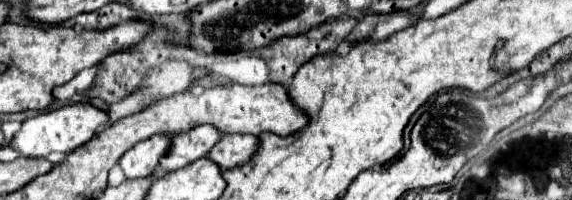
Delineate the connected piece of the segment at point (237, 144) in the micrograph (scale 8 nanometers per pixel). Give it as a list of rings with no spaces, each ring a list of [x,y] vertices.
[[[227,135],[217,141],[217,145],[207,153],[207,159],[211,159],[221,171],[231,169],[235,165],[241,165],[251,159],[257,147],[257,137],[251,135]]]

